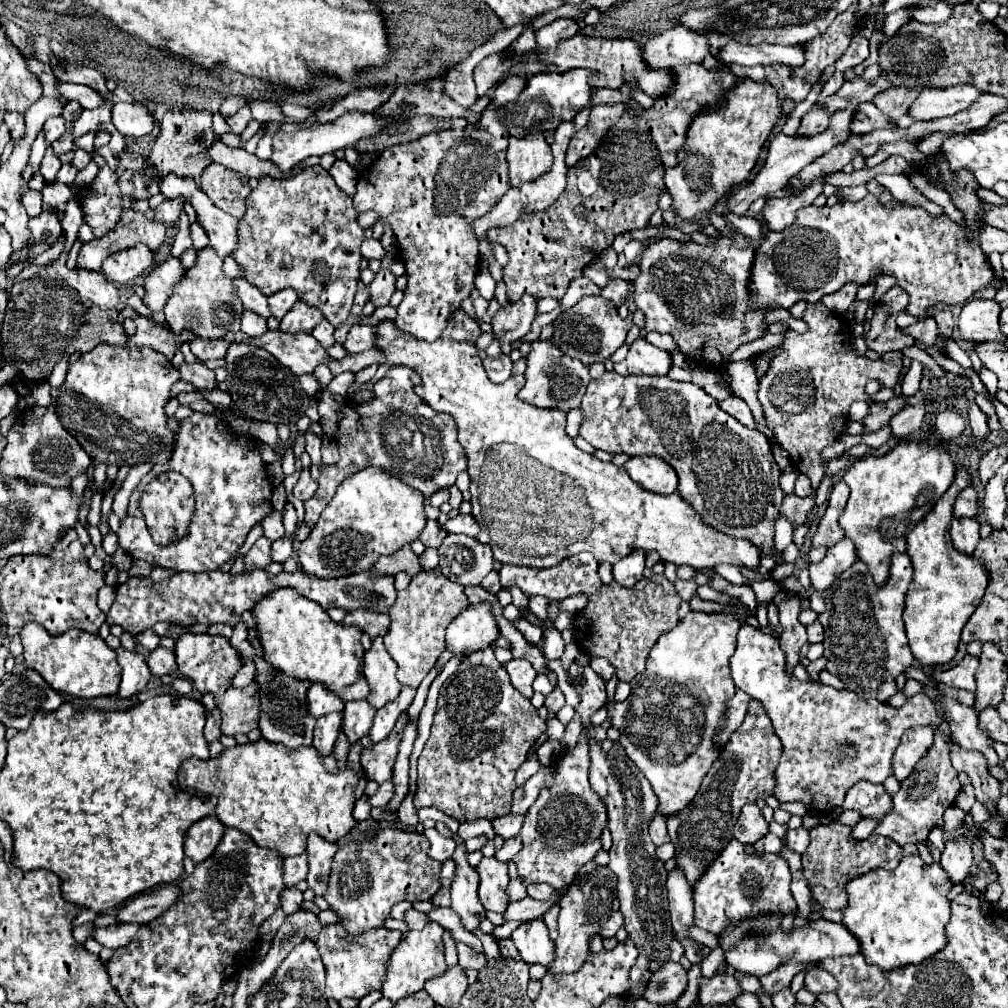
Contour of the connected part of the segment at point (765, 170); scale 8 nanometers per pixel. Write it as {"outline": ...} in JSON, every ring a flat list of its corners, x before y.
{"outline":[[850,107,850,109,844,109,844,111,836,111,832,115,832,121,830,121,830,127,826,131,822,131,820,135,814,135,814,137,786,137,786,135,776,135,772,139,772,143,768,145,768,157,766,157,766,163,762,165,762,169,758,171,758,175,754,177,754,181,750,181,748,185,740,185,738,189,732,191,732,195,728,197,728,209,734,213,734,215,744,215,748,205,752,201,756,201,758,197,768,197,770,193,778,191,780,187,784,187,788,183,790,177,794,177,802,167,810,165,816,157,820,157,822,153,830,151,834,145,842,143,848,139,850,135,850,119,854,115,856,107]]}

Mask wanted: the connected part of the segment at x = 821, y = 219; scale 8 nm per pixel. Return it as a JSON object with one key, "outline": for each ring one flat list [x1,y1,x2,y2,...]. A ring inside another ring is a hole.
{"outline":[[940,155,936,159,940,161,938,181,946,183,946,191,964,213,970,231,952,223,946,215,930,217,922,207,904,203,882,207,870,193,858,203,844,201,834,207,802,207,786,231,768,231,756,249,750,273,750,305,760,311,790,309,798,301,816,303,848,281,866,285,880,275,894,275,898,285,910,295,906,311,922,319,936,303,964,305,980,289,988,287,994,275,978,245,982,225,982,201,976,197,978,183,972,173,950,173,948,163]]}

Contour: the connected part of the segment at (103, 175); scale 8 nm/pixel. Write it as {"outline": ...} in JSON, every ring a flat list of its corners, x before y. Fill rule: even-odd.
{"outline":[[94,149,90,153,92,161,98,165,98,175,94,181,84,187,84,195,78,199,82,207,84,223,92,227,94,237,102,237,108,233,120,219,122,209,134,209,140,213,148,211,146,199,122,199,118,191,118,175,106,165,100,153]]}

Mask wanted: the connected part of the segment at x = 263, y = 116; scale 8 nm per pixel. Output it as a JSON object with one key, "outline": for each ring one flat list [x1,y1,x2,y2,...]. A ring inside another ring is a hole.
{"outline":[[256,99,256,101,250,101,250,111,252,111,252,117,258,119,260,123,284,123,286,117,280,113,280,109,266,101,266,99]]}

